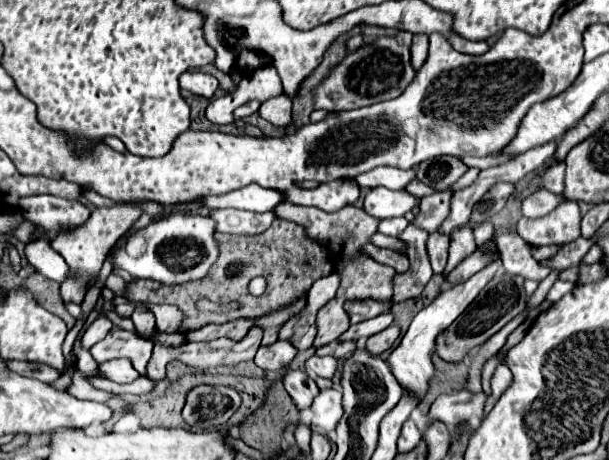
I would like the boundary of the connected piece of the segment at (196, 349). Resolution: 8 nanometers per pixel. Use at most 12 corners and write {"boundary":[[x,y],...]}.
{"boundary":[[263,329],[241,341],[217,339],[167,347],[153,343],[145,377],[163,377],[163,363],[181,359],[199,369],[237,365],[255,357]]}

